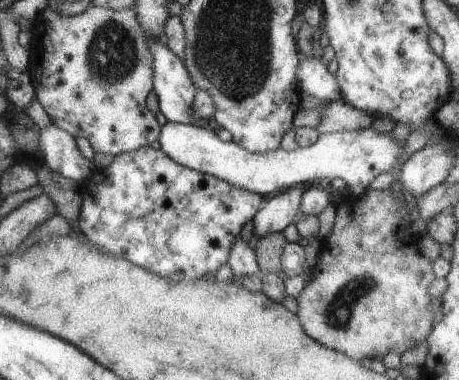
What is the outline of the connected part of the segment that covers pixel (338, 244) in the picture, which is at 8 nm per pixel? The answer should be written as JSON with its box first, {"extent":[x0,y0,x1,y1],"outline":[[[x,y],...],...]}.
{"extent":[296,188,436,361],"outline":[[[370,188],[362,196],[354,196],[349,193],[345,196],[343,201],[336,208],[335,223],[330,231],[330,234],[326,239],[321,241],[321,251],[316,264],[311,267],[310,273],[312,275],[312,281],[306,282],[305,287],[301,291],[301,294],[296,299],[298,301],[298,318],[305,333],[314,339],[319,341],[322,346],[329,349],[341,352],[347,355],[355,361],[362,361],[362,359],[383,359],[388,353],[397,353],[402,356],[408,349],[414,348],[419,344],[423,344],[427,336],[432,332],[434,326],[435,308],[431,304],[431,294],[429,294],[429,285],[436,279],[435,272],[433,271],[433,261],[428,260],[418,248],[419,239],[411,230],[411,216],[409,215],[409,209],[405,203],[404,198],[393,194],[390,188],[383,190],[374,190]]]}

